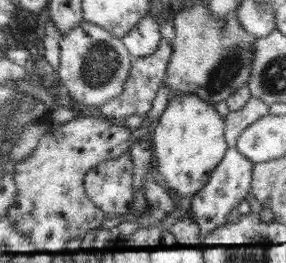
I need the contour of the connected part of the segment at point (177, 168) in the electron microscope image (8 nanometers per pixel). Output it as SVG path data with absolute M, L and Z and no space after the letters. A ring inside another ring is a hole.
M174 94L158 119L153 131L156 147L155 168L165 178L170 192L180 203L200 192L229 150L225 137L225 117L220 116L214 103L197 94Z

